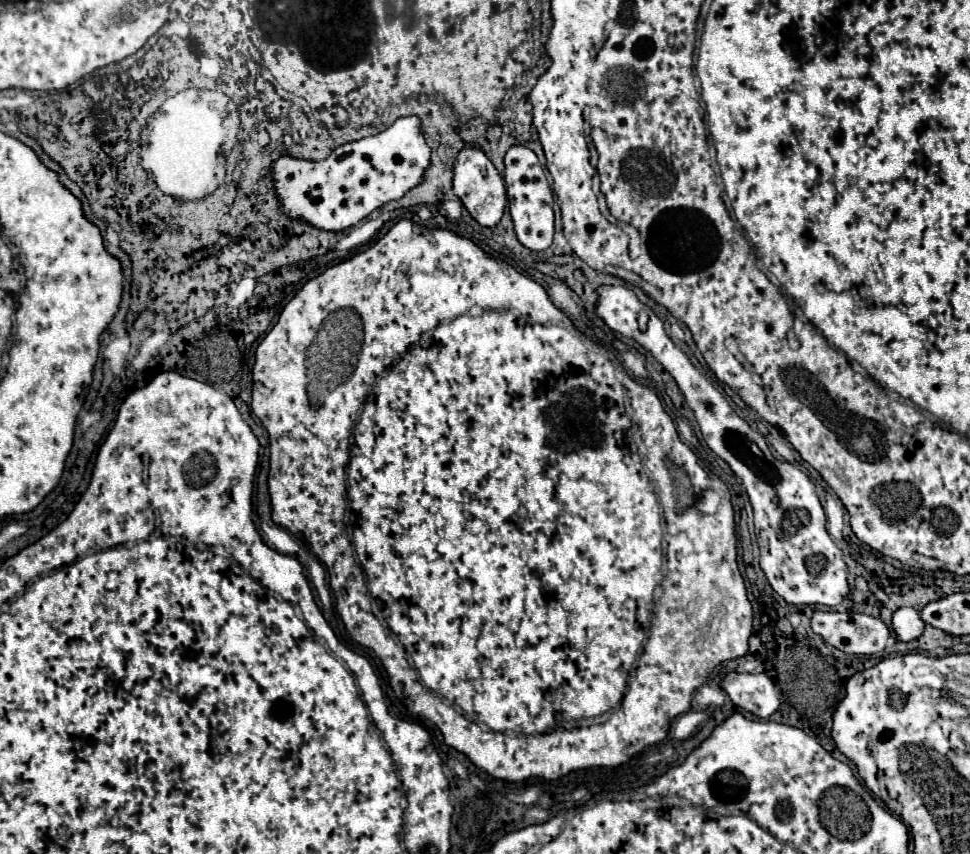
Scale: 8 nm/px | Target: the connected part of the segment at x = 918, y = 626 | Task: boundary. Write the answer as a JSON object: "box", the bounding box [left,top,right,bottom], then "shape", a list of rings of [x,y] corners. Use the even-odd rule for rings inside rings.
{"box":[891,608,925,642],"shape":[[[915,608],[895,610],[891,622],[893,622],[893,630],[901,642],[917,640],[925,630],[925,622],[921,620],[921,614]]]}

